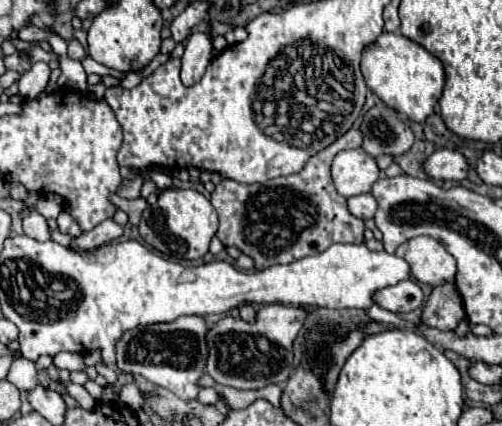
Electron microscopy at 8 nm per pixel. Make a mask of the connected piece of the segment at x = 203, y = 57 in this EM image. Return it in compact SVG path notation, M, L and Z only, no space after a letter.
M209 32L191 34L191 38L185 44L185 54L181 58L183 60L181 80L185 86L195 84L203 76L207 64L211 62L211 50L213 50L213 44L211 44Z

